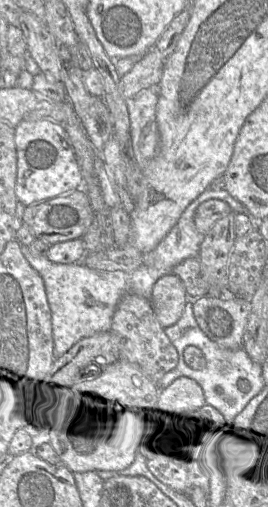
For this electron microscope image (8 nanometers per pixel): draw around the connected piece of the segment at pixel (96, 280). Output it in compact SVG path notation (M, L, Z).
M210 186L194 200L184 211L178 223L162 239L157 247L146 253L143 266L129 272L114 272L99 274L89 269L83 261L74 264L56 264L47 258L33 256L29 247L21 246L22 252L29 264L43 279L48 304L51 311L53 332L53 356L55 362L61 358L81 339L92 337L95 334L111 331L111 322L118 302L126 294L136 294L149 299L154 284L163 276L172 274L173 269L188 258L198 257L205 235L199 233L195 227L195 217L199 205L211 198L227 203L234 213L243 213L250 216L247 208L233 198L226 189L213 190Z

